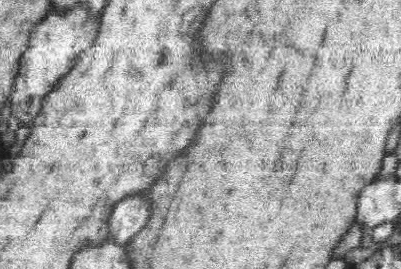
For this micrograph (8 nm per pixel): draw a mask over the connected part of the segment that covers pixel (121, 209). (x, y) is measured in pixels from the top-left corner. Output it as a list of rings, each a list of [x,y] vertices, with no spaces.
[[[139,195],[127,197],[115,205],[109,217],[110,239],[118,246],[126,247],[143,225],[147,225],[147,201]]]

